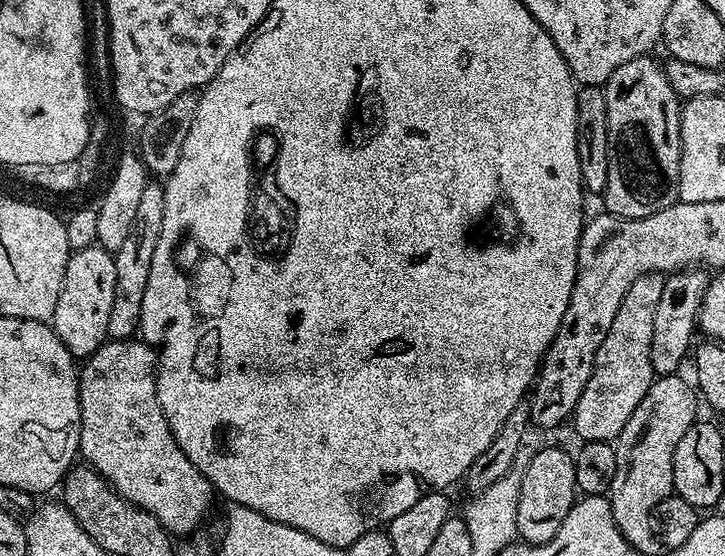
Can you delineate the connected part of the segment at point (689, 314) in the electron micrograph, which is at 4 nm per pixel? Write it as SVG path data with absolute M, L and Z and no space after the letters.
M685 268L682 272L671 273L665 279L658 301L658 311L654 314L654 338L650 342L650 362L657 377L679 373L680 363L687 356L689 359L694 348L692 339L698 336L700 307L709 279L709 273L703 268Z

